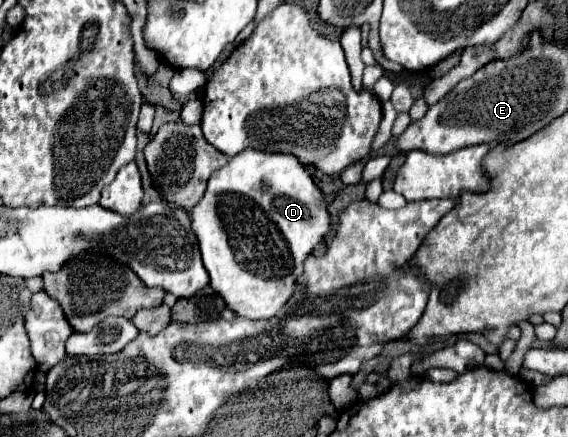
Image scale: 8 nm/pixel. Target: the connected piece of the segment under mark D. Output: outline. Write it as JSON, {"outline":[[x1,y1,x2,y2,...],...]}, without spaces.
{"outline":[[253,149,237,153,225,167,211,175,203,199,189,211,189,217,213,291,225,299,231,311,247,319,271,319,293,291,301,289,295,281,303,271,303,261,329,231,329,213,323,193,305,167,291,155,273,155]]}

